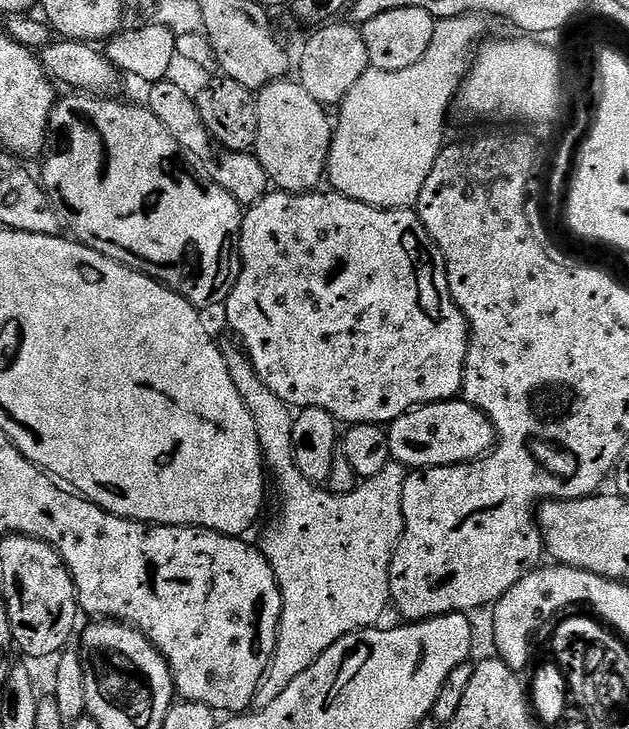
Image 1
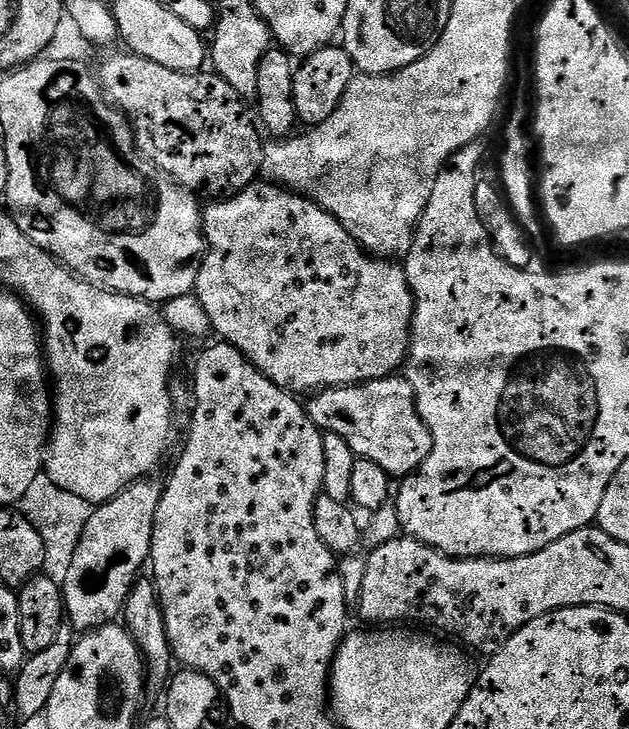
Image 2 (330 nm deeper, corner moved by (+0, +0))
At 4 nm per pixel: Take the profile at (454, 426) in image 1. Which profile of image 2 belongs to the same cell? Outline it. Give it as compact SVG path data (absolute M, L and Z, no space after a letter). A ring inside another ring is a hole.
M393 374L381 380L371 380L365 384L351 384L345 388L325 388L311 397L306 407L308 417L325 433L333 432L345 439L356 458L378 462L393 478L403 478L415 472L418 465L427 458L432 449L432 435L422 422L416 409L416 395L407 375Z

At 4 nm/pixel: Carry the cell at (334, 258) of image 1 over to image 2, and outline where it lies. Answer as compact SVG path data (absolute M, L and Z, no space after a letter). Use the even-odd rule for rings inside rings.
M257 182L237 196L221 199L219 202L203 209L204 238L206 251L202 257L200 273L196 279L194 295L206 306L206 314L210 314L212 332L223 343L233 344L246 359L257 368L262 375L270 378L274 386L284 388L287 392L315 394L325 388L345 388L351 384L365 384L371 380L381 380L393 375L396 368L408 359L408 350L412 342L412 317L416 315L416 300L408 285L408 279L403 267L388 258L377 258L364 251L359 242L354 239L325 208L318 206L313 200L299 196L281 188L279 184Z

